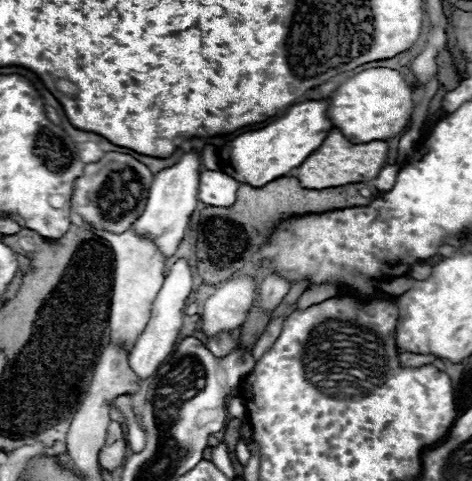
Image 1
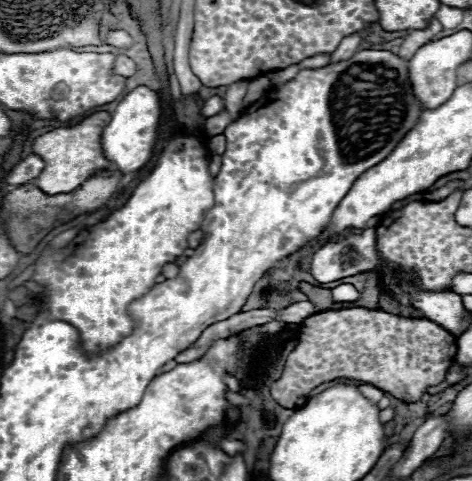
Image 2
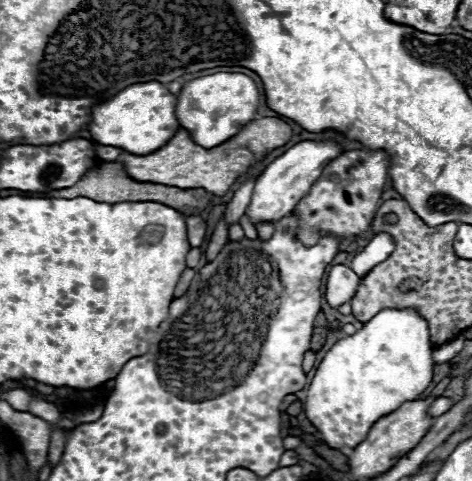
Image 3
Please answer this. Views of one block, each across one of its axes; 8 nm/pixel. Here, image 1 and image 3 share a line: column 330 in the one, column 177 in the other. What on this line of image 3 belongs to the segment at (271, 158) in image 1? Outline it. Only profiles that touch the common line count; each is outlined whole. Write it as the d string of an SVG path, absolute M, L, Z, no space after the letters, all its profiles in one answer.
M140 82L134 86L126 86L114 98L100 102L92 108L92 122L88 130L92 140L104 146L118 146L130 154L150 154L150 150L158 150L164 146L180 128L176 116L176 96L168 92L168 88L160 82Z

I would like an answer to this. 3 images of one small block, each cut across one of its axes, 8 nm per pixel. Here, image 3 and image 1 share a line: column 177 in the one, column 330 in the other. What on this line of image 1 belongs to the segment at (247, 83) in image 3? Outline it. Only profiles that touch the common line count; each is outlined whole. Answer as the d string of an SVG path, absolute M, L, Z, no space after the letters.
M370 68L348 78L332 94L332 102L328 108L328 116L332 118L334 126L344 130L344 136L350 142L394 138L408 126L412 112L414 112L412 86L404 80L404 76L398 70L390 68Z

